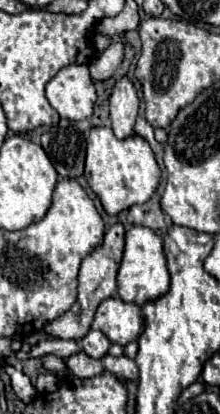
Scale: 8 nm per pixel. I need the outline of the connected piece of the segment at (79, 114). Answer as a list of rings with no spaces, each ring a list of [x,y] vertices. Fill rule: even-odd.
[[[86,65],[64,67],[48,85],[46,97],[60,117],[70,121],[88,119],[96,103],[96,87]]]

